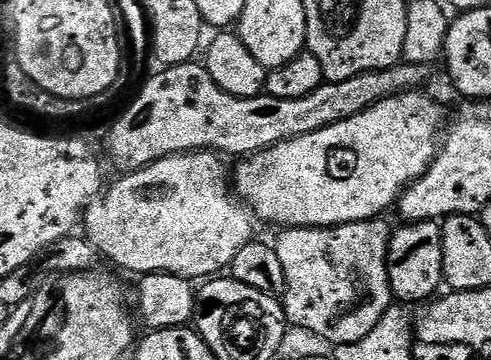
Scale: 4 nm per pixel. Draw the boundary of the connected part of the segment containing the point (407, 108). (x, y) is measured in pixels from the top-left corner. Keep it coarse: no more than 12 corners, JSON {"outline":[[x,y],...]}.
{"outline":[[424,91],[242,159],[278,229],[384,217],[446,123]]}

